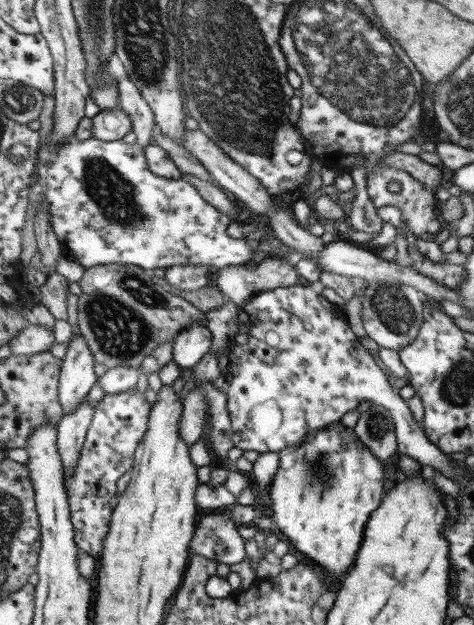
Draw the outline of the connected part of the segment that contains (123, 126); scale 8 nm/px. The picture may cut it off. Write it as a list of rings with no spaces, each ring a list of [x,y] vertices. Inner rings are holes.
[[[121,109],[102,110],[92,118],[92,137],[101,141],[122,140],[133,130],[129,113]]]

